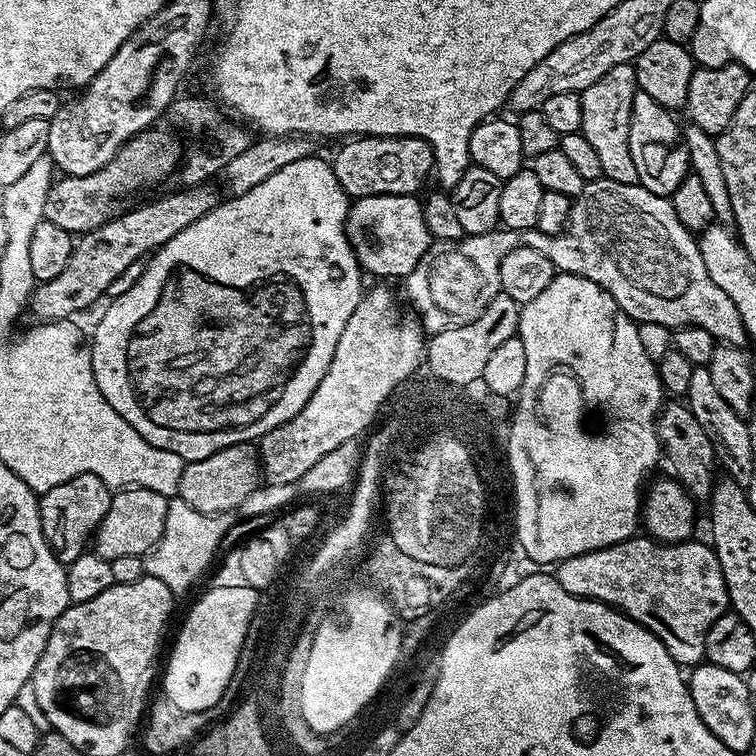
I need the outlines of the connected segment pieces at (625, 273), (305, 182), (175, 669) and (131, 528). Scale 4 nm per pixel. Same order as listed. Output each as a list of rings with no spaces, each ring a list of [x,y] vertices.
[[[603,178],[585,183],[582,194],[572,200],[572,209],[568,211],[568,223],[564,225],[564,231],[556,236],[548,236],[539,230],[522,233],[493,230],[477,236],[464,235],[456,241],[436,240],[426,250],[426,254],[422,254],[418,266],[414,266],[414,270],[403,281],[404,292],[412,303],[411,311],[418,317],[425,333],[435,334],[454,326],[464,326],[481,316],[488,303],[501,291],[502,258],[506,258],[508,252],[521,245],[546,254],[557,273],[569,272],[590,278],[590,282],[602,286],[602,290],[614,298],[623,315],[640,324],[661,324],[673,330],[693,324],[702,326],[702,330],[706,330],[719,343],[737,346],[749,343],[748,333],[738,314],[738,306],[734,306],[734,302],[730,302],[728,295],[716,285],[714,278],[710,278],[706,262],[702,262],[697,237],[686,226],[682,226],[682,222],[678,222],[678,214],[674,214],[671,199],[650,194],[650,190],[641,184],[623,184]]]
[[[313,154],[290,162],[290,166],[282,166],[278,174],[270,174],[270,178],[258,182],[254,190],[225,199],[217,208],[210,210],[210,214],[198,218],[194,226],[186,226],[182,234],[174,234],[174,238],[156,249],[145,263],[142,278],[138,278],[126,294],[115,297],[112,305],[105,310],[104,317],[97,322],[96,333],[90,336],[90,347],[98,390],[106,402],[110,402],[110,406],[114,406],[114,410],[118,410],[118,414],[122,414],[122,418],[126,418],[126,422],[130,422],[130,426],[146,438],[146,442],[150,442],[150,446],[170,450],[185,462],[208,462],[218,450],[259,441],[268,431],[293,419],[310,402],[314,390],[318,390],[318,382],[322,382],[334,358],[334,346],[338,346],[338,338],[342,338],[342,330],[346,322],[350,322],[350,314],[354,314],[354,306],[358,306],[362,295],[362,269],[344,233],[350,198],[342,190],[338,178],[334,178],[331,163],[318,157]]]
[[[240,586],[223,591],[203,593],[200,601],[188,612],[180,633],[176,636],[176,645],[168,656],[168,665],[164,668],[164,691],[162,696],[173,708],[180,712],[210,711],[215,709],[221,699],[226,696],[228,683],[233,682],[236,675],[236,664],[239,662],[240,652],[248,636],[248,628],[258,609],[254,590]]]
[[[122,488],[113,495],[110,510],[106,518],[96,527],[94,533],[94,551],[102,558],[114,560],[136,555],[143,557],[162,538],[166,526],[166,510],[169,497],[158,494],[149,488]]]

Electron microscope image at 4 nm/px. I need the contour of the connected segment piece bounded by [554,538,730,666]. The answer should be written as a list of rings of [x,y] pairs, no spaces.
[[[633,538],[599,548],[574,558],[566,558],[555,565],[554,575],[562,590],[582,600],[599,600],[616,608],[625,616],[638,622],[660,639],[662,646],[681,666],[695,666],[704,660],[706,630],[714,626],[719,616],[729,611],[726,578],[722,578],[722,566],[716,551],[707,543],[699,544],[696,538],[681,540],[678,544],[665,544],[651,538]]]

